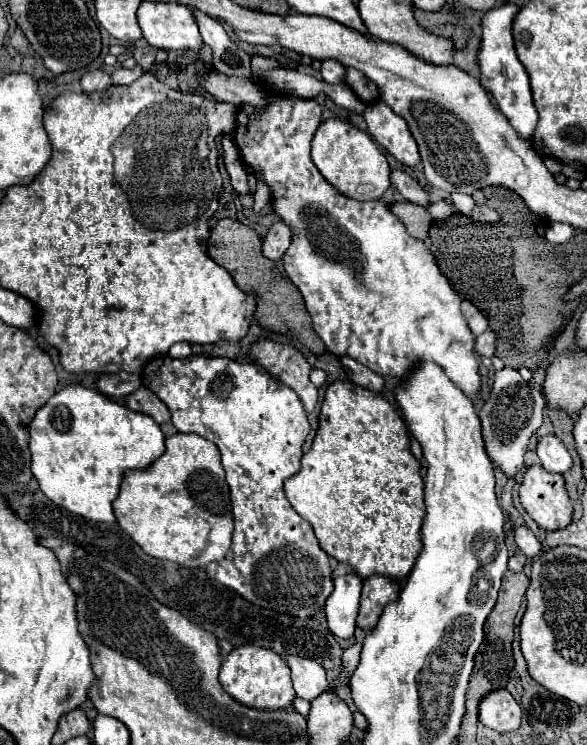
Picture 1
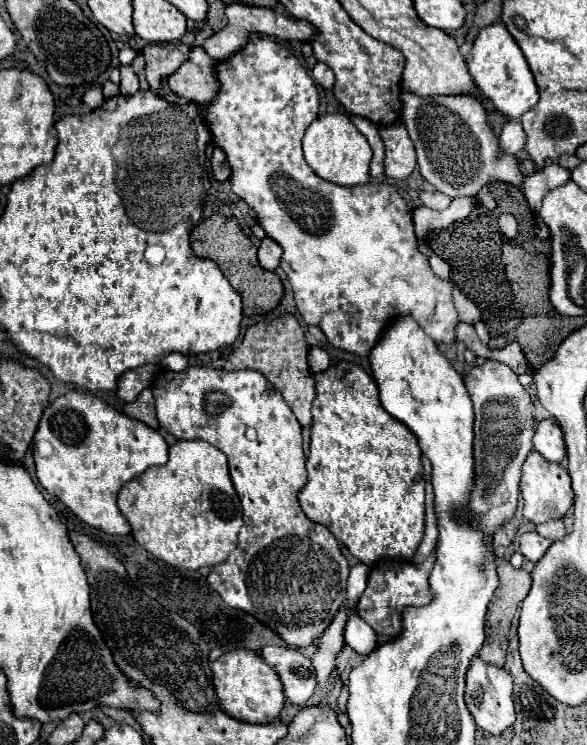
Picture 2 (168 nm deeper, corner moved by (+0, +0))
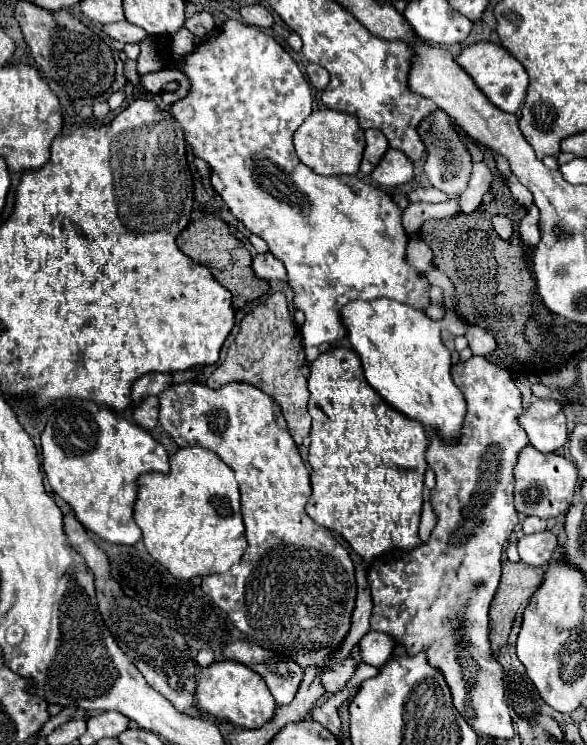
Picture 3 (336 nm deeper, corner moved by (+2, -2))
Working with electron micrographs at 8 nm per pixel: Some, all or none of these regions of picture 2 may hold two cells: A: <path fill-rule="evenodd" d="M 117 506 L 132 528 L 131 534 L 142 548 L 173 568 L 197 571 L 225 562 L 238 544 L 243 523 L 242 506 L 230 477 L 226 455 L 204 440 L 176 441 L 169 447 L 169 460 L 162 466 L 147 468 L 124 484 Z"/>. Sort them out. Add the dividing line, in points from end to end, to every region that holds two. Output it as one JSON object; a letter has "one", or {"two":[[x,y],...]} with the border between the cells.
{"A":"one"}

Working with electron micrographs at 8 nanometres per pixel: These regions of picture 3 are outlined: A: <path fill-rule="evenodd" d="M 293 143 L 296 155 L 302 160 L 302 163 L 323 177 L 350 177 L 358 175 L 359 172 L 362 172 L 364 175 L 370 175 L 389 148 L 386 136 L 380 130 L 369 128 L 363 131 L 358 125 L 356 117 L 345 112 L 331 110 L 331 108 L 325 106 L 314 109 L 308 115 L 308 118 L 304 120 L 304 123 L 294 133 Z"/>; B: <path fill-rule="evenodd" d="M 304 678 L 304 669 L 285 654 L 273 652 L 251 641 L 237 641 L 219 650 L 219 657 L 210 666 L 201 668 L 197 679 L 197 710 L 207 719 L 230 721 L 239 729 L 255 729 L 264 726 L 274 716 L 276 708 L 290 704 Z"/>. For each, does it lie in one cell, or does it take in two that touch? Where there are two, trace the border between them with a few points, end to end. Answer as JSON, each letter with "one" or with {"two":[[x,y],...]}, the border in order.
{"A":{"two":[[364,131],[365,147],[359,171]]},"B":{"two":[[218,657],[235,659],[253,669],[265,681],[265,685],[277,706]]}}

